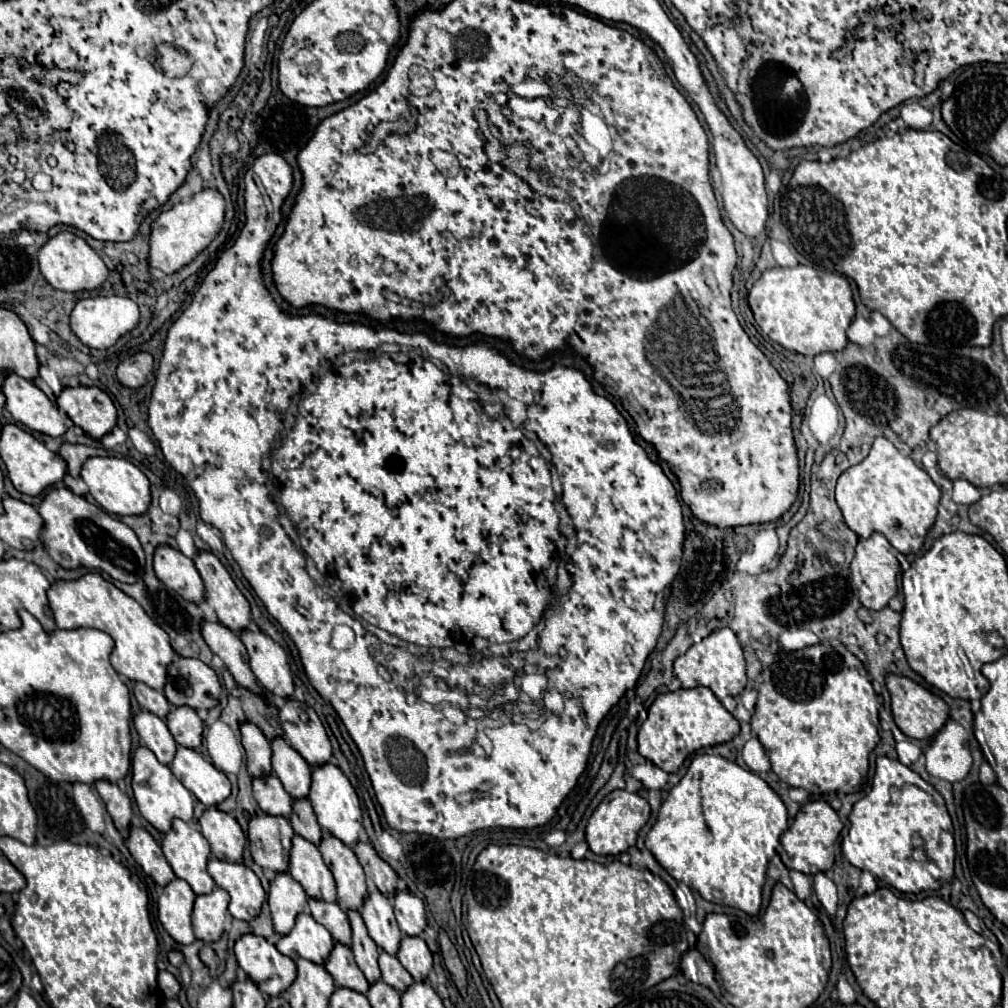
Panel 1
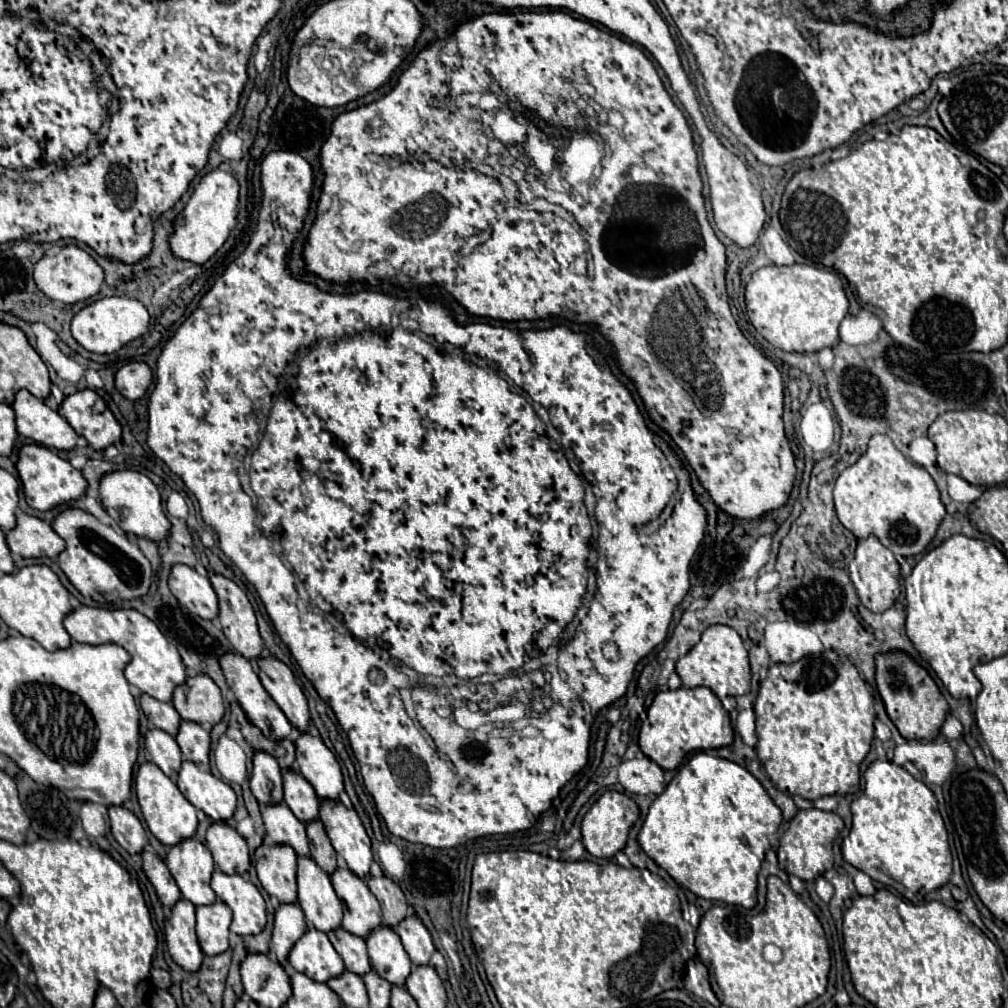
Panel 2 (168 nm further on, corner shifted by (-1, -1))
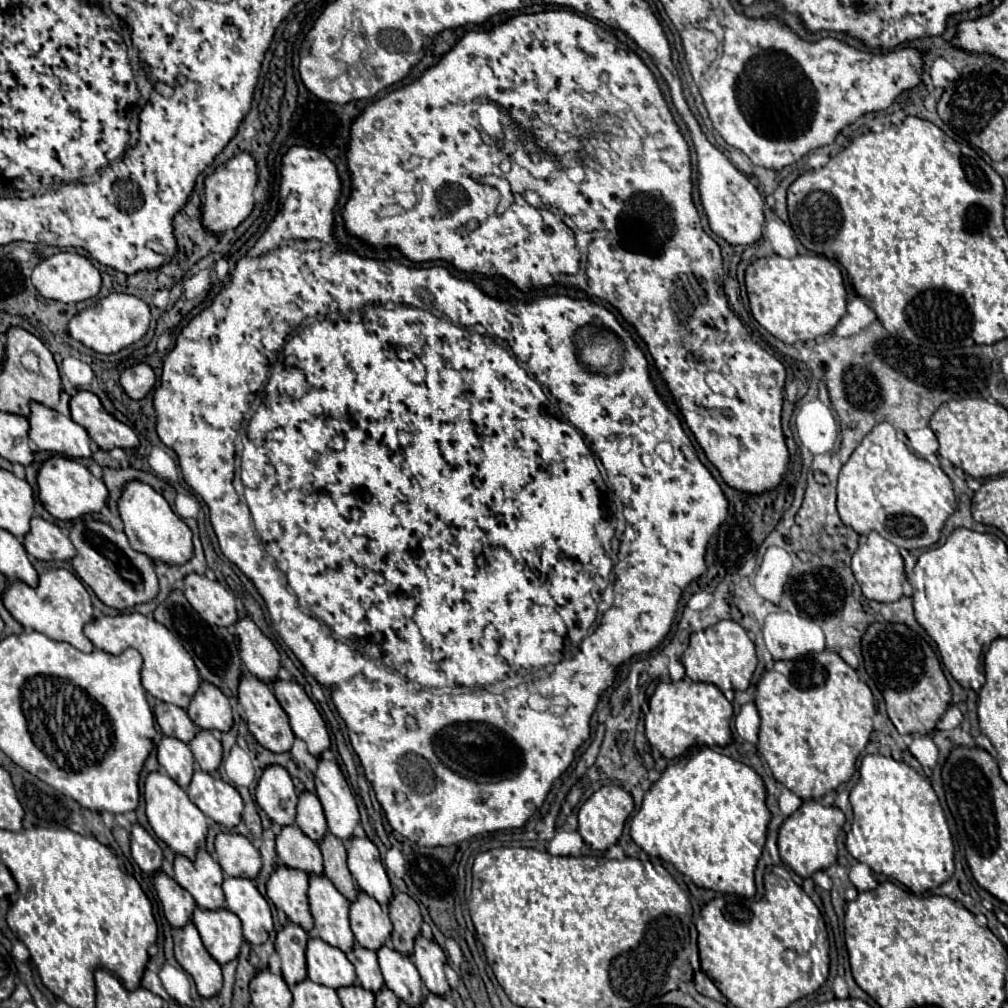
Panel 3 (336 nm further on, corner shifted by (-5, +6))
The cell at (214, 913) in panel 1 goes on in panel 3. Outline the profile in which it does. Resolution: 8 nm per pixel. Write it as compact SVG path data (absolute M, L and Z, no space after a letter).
M196 909L192 923L196 925L196 929L202 937L206 951L220 965L238 957L244 937L242 937L240 919L232 911L228 911L228 909L220 909L220 911Z

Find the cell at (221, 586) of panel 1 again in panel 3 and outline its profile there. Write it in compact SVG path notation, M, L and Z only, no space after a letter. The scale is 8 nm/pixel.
M244 617L236 623L236 635L240 659L248 673L264 683L274 683L280 669L280 655L274 643L256 627L250 617Z

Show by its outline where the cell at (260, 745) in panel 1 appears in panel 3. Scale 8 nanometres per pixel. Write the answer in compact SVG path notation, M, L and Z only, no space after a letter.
M266 767L256 787L256 803L278 827L294 825L298 793L282 767Z

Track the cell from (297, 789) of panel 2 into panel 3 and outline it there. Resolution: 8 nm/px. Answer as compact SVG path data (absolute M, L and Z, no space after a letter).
M306 791L306 795L300 793L300 801L298 801L298 815L296 815L296 825L302 829L302 833L306 837L310 837L312 841L320 841L326 833L326 817L322 811L322 805L318 801L316 795L310 795Z

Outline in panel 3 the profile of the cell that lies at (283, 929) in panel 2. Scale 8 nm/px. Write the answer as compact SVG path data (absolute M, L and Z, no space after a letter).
M288 923L276 937L276 953L282 959L282 977L288 987L294 987L308 977L304 957L306 943L308 933L302 931L302 927L294 927L294 923Z

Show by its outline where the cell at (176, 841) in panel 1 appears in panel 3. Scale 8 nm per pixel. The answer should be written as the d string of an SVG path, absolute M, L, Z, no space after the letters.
M204 847L198 849L196 861L176 855L174 881L194 897L200 909L218 911L224 907L224 873Z

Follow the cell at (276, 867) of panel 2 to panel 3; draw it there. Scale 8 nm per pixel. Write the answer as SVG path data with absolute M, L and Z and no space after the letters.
M278 867L266 885L268 899L276 909L284 911L288 921L300 925L304 931L314 927L308 909L308 875L302 871L290 871L288 867Z

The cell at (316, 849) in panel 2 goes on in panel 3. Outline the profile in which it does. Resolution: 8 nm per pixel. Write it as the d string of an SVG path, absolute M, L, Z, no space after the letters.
M328 833L326 839L322 839L320 843L320 851L324 855L324 875L348 901L356 901L358 889L346 865L346 859L348 859L346 843L342 839L334 839L334 835Z

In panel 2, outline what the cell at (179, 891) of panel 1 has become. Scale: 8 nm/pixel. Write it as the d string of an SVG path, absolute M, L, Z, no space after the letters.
M180 898L170 908L170 916L166 918L168 952L178 966L190 972L198 970L204 958L204 952L198 946L198 938L194 930L194 924L196 924L194 910L196 906L190 900Z

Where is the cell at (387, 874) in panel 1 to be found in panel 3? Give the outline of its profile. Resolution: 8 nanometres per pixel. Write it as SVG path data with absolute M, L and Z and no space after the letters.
M396 891L394 893L394 903L390 903L390 919L394 925L392 931L392 949L412 957L414 953L414 939L420 933L420 925L422 925L422 915L418 909L418 903L408 897L406 893Z

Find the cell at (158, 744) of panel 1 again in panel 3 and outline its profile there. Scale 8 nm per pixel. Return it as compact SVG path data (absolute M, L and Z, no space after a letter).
M162 737L158 743L158 763L180 787L188 787L194 775L194 755L190 747L174 737Z

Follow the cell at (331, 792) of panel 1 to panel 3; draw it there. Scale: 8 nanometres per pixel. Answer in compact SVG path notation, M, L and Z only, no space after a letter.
M354 837L350 841L348 869L360 891L376 899L384 909L390 905L394 889L382 865L380 853L368 837Z

